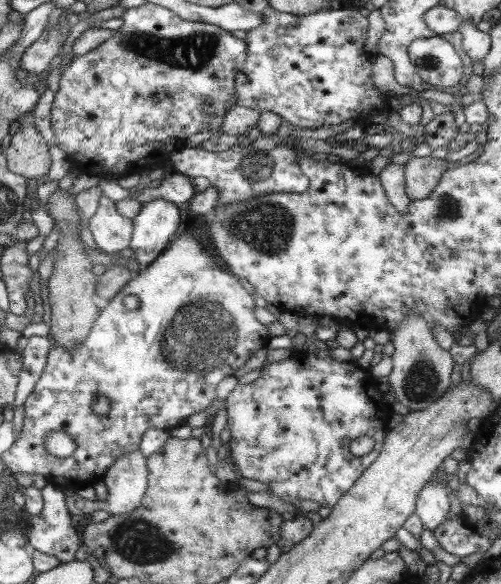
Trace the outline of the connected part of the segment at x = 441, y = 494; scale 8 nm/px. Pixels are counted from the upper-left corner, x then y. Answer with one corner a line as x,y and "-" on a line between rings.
434,476
426,485
423,485
416,500
415,514
423,523
424,529
433,531
445,521
448,513
448,492
449,489
440,483
440,476

